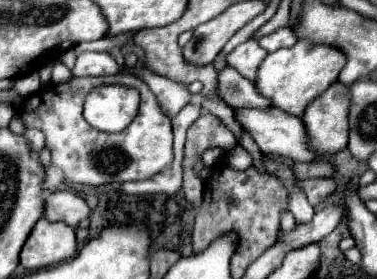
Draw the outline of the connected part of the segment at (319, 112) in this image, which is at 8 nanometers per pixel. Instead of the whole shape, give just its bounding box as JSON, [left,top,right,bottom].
[302,83,348,157]

